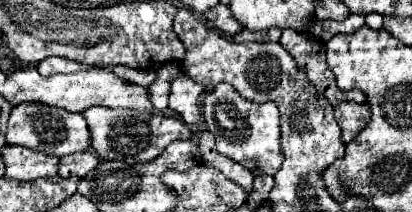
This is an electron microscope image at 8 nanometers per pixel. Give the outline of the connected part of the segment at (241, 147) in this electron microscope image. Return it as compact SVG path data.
M220 83L206 95L202 119L206 129L214 133L218 151L252 171L252 175L274 175L280 169L280 111L276 103L252 103L240 97L232 85Z

